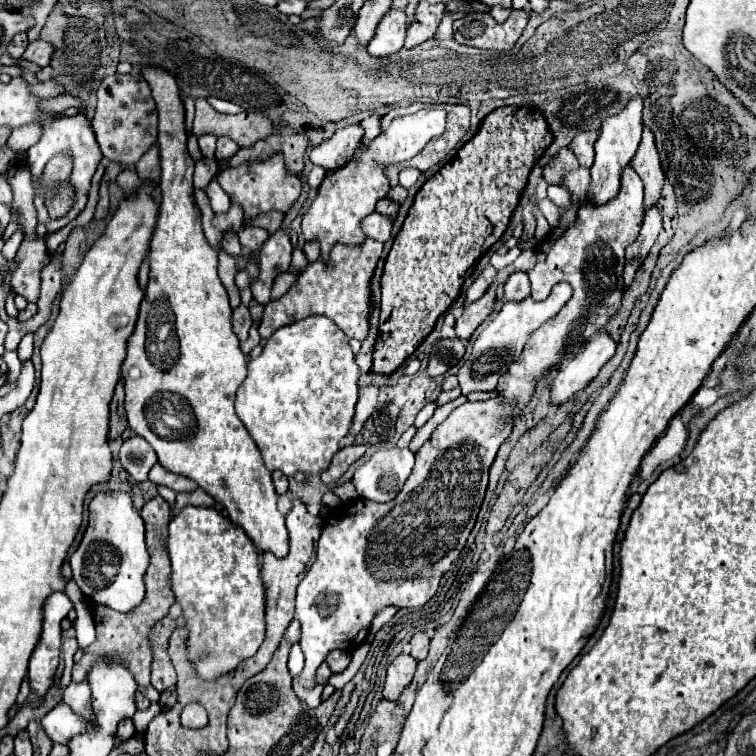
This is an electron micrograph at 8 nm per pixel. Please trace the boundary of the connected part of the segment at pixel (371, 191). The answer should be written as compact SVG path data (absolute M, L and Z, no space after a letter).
M424 108L414 114L406 114L400 118L394 118L386 132L382 132L378 138L372 140L370 148L366 152L356 150L352 160L336 170L328 172L324 182L318 188L318 196L314 198L312 206L302 216L302 234L306 240L320 240L322 258L328 258L328 252L334 242L344 244L360 244L366 240L366 236L360 232L360 220L374 212L374 206L378 200L386 196L390 190L390 184L382 172L384 166L394 162L404 162L414 158L422 152L422 148L436 136L444 132L446 124L446 112L444 108Z

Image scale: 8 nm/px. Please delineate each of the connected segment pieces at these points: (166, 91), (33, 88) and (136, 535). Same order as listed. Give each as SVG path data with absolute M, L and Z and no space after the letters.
M148 64L142 70L142 78L150 84L152 88L152 96L156 100L156 106L158 106L158 118L160 118L160 124L158 124L158 148L160 148L160 164L162 164L162 176L160 176L160 192L162 192L162 202L160 202L160 216L158 216L158 222L156 222L156 230L154 230L154 236L152 236L152 242L150 242L150 280L148 280L148 286L146 286L146 296L140 304L140 316L138 316L138 322L136 322L136 328L134 328L134 334L128 338L128 352L126 352L126 358L122 362L122 378L124 378L124 390L126 390L126 414L128 414L128 424L130 428L138 434L138 436L144 436L144 440L150 442L150 446L154 448L156 456L158 456L158 462L168 470L168 472L174 472L174 474L180 474L180 476L186 476L190 480L194 480L200 488L204 488L216 502L220 502L226 512L228 512L228 518L234 526L242 528L246 532L246 536L256 544L256 548L260 552L266 552L266 550L272 550L276 556L286 556L288 552L288 532L286 532L286 524L284 524L284 516L278 512L276 508L276 498L278 494L274 494L274 484L272 484L272 478L270 478L270 470L264 466L264 460L254 444L254 440L250 438L248 430L244 428L244 424L240 422L240 418L236 416L234 412L234 394L236 394L236 388L242 384L244 376L246 376L246 356L240 352L240 346L238 346L238 338L236 334L232 332L232 324L230 324L230 314L232 314L232 308L228 304L228 294L218 278L218 272L216 272L216 264L218 264L218 254L216 250L210 248L210 244L206 242L204 238L204 232L202 232L202 226L200 226L200 210L194 202L194 186L192 186L192 174L194 174L194 160L190 158L188 150L186 150L186 126L184 126L184 104L182 104L182 98L180 98L180 90L178 90L178 84L176 84L176 78L160 68L160 66L154 66L154 64Z
M48 80L42 83L30 85L30 91L35 96L43 99L54 98L64 93L64 88L54 80Z
M126 490L98 492L88 506L88 526L80 546L70 556L72 576L82 594L98 604L108 604L118 612L128 612L144 598L144 572L148 568L148 550L144 544L144 522L132 506Z

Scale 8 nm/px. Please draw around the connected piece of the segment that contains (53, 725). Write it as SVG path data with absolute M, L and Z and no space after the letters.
M58 704L56 708L52 708L42 718L42 724L44 730L48 730L52 742L60 744L68 744L74 736L86 732L86 720L80 714L72 712L72 708L66 704Z

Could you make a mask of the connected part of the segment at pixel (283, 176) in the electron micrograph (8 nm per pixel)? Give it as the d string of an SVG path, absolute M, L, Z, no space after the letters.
M272 156L266 162L258 162L250 166L230 168L226 172L220 172L216 180L228 192L232 202L238 202L244 208L244 220L248 216L256 216L260 212L270 212L270 210L288 212L294 200L300 196L300 178L288 176L282 156Z

